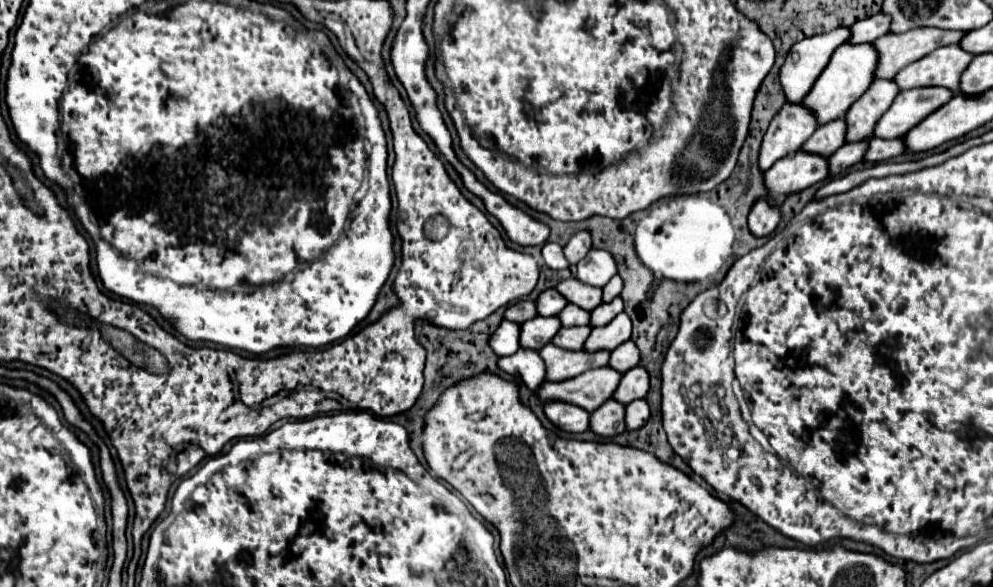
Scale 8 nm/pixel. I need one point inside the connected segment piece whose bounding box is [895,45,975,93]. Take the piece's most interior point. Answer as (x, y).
(944, 66)

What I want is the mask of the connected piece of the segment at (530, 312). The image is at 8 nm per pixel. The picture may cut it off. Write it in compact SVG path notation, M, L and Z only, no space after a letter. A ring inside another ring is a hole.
M529 299L517 301L515 305L511 305L511 307L505 311L505 319L515 321L515 323L525 323L525 321L533 319L535 315L537 315L535 301L529 301Z

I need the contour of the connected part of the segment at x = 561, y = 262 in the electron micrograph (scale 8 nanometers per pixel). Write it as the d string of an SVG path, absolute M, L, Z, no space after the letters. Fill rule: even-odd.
M545 243L543 245L543 259L551 269L567 269L569 261L565 261L563 247L559 243Z

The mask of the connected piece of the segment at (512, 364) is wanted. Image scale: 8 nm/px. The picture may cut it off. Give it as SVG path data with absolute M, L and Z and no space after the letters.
M519 349L509 357L501 357L499 367L509 375L519 377L533 391L545 383L545 361L541 361L539 351L535 349Z

